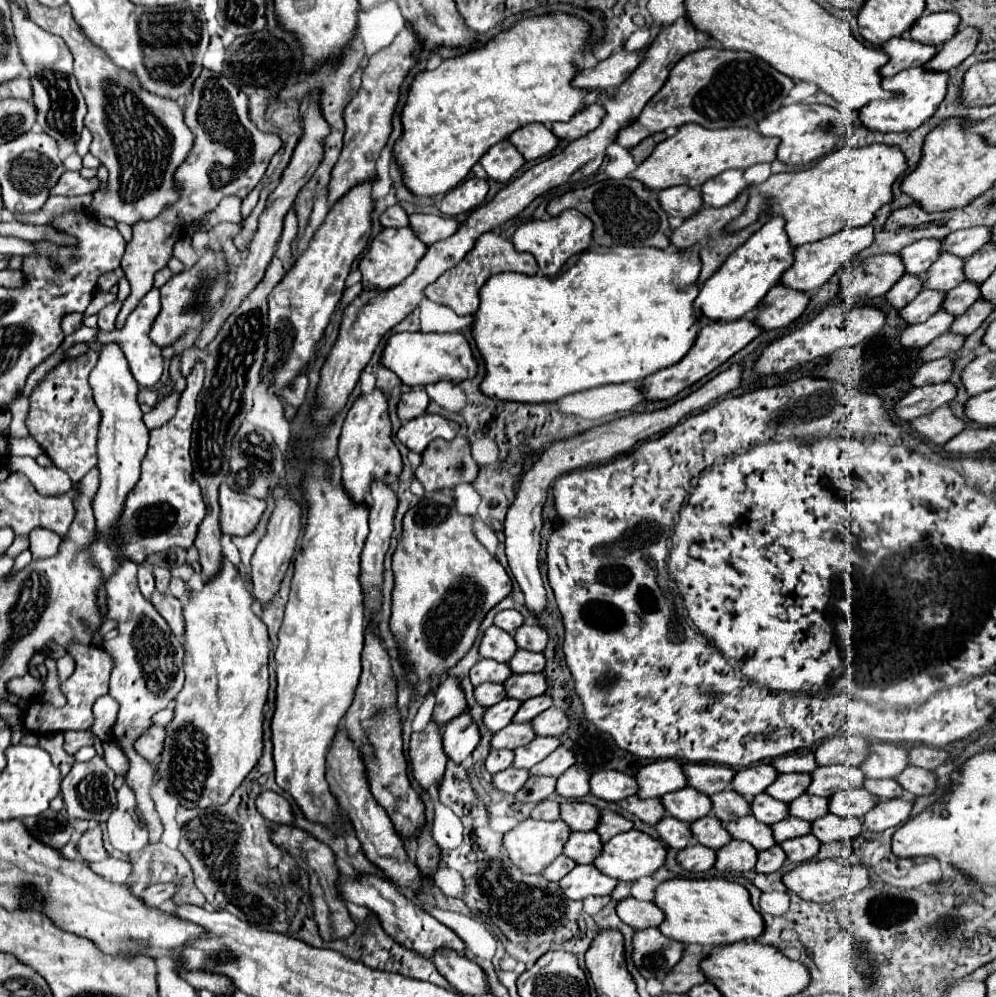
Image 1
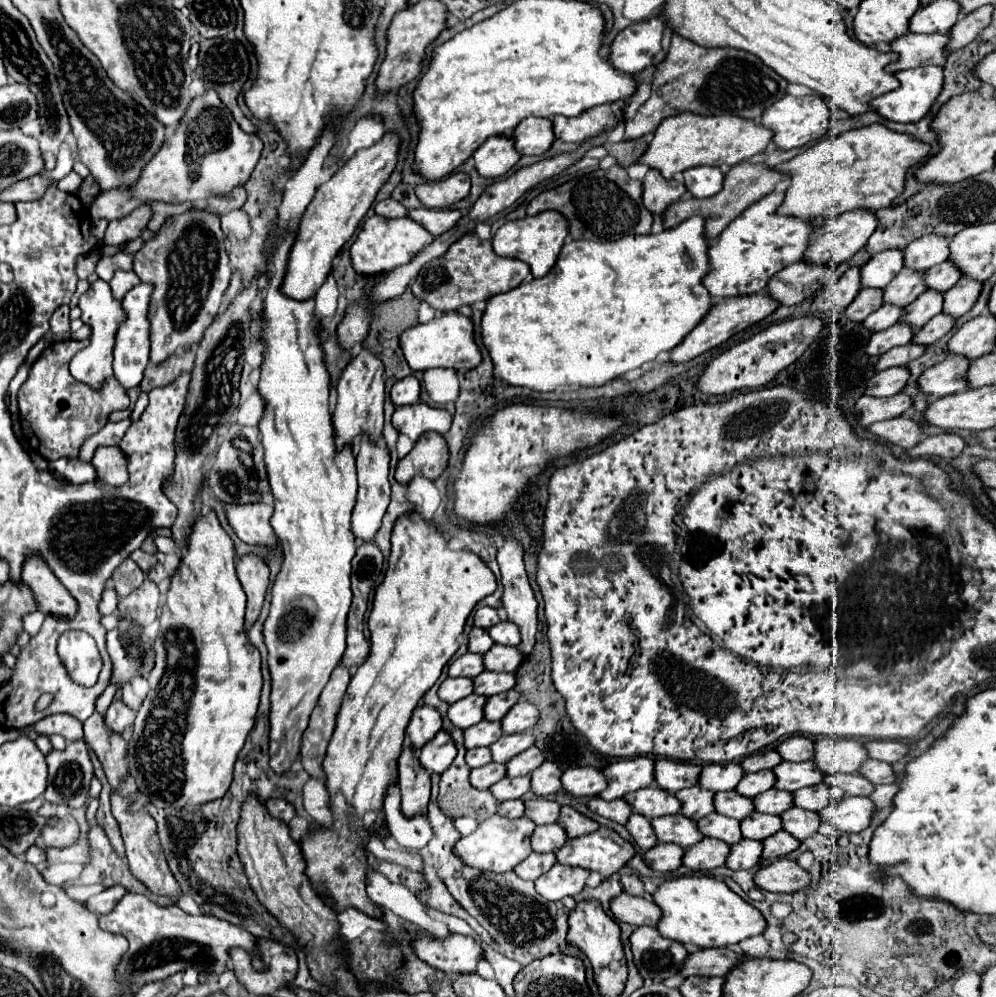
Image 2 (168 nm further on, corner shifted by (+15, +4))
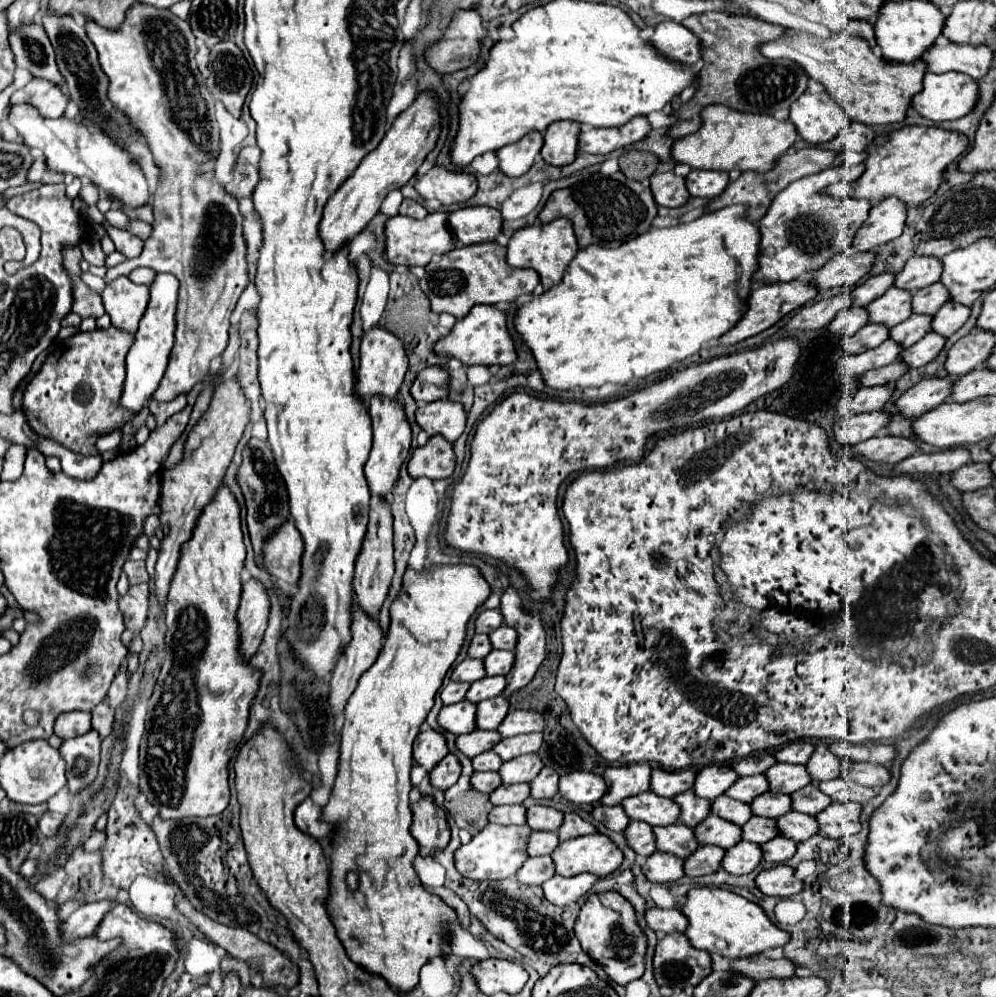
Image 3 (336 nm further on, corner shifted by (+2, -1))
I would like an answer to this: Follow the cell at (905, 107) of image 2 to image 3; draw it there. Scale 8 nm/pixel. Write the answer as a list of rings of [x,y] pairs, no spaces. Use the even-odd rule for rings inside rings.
[[[925,73],[923,91],[913,97],[913,107],[931,121],[965,117],[979,101],[979,85],[963,73]]]

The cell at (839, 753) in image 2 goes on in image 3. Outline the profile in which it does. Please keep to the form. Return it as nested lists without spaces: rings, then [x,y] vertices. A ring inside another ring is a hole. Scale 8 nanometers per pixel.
[[[825,743],[815,745],[815,751],[805,767],[809,769],[809,775],[813,777],[813,783],[829,781],[829,779],[841,777],[841,773],[843,773],[841,759],[837,755],[833,755]]]

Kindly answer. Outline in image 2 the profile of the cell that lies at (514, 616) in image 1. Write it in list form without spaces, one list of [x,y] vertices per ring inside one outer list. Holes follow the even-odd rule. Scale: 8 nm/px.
[[[486,606],[486,608],[478,608],[476,614],[474,614],[474,624],[480,626],[480,628],[484,628],[484,630],[492,628],[492,626],[498,624],[498,622],[500,622],[500,618],[498,618],[496,608],[490,608],[490,606]]]

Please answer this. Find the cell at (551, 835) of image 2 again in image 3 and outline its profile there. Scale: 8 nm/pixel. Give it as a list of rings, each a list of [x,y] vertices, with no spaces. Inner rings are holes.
[[[531,831],[529,841],[527,841],[527,855],[529,857],[539,857],[539,855],[549,855],[557,847],[559,839],[557,833],[547,833],[547,831]]]

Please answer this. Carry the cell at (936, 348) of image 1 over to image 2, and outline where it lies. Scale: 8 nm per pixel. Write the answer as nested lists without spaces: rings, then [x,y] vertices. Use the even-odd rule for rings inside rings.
[[[904,344],[904,346],[896,346],[892,350],[888,350],[886,354],[880,356],[876,368],[878,370],[886,370],[890,366],[906,366],[910,360],[920,358],[926,352],[924,344]]]

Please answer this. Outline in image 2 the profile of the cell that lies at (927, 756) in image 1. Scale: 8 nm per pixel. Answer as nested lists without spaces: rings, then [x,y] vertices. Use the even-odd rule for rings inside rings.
[[[872,740],[872,742],[866,742],[866,748],[868,748],[870,758],[876,758],[876,760],[882,760],[888,764],[898,762],[910,750],[908,744],[894,742],[894,740]]]

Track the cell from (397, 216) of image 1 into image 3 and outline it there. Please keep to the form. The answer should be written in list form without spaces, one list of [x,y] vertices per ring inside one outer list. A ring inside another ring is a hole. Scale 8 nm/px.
[[[405,199],[405,201],[401,203],[401,207],[399,207],[399,213],[401,213],[401,215],[407,215],[407,217],[413,217],[413,219],[423,219],[423,217],[427,217],[427,209],[425,209],[421,203],[413,201],[413,199]]]

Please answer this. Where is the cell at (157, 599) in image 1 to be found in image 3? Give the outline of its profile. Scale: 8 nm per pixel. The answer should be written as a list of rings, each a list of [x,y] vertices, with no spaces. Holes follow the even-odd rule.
[[[147,583],[131,585],[129,591],[119,597],[119,611],[125,617],[125,627],[133,631],[141,631],[147,619],[149,609],[149,587]]]

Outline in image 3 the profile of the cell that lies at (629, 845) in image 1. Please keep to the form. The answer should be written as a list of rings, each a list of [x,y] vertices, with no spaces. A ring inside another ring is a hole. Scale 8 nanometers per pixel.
[[[593,833],[559,843],[551,853],[551,859],[555,871],[563,877],[573,877],[585,871],[597,877],[607,877],[621,865],[623,853],[607,835]]]

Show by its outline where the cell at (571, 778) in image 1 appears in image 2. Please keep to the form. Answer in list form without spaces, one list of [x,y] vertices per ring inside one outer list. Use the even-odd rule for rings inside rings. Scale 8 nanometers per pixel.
[[[544,762],[540,768],[536,768],[530,774],[530,778],[532,778],[532,792],[536,796],[550,796],[550,794],[560,792],[562,790],[560,776],[562,776],[562,770],[556,764]]]

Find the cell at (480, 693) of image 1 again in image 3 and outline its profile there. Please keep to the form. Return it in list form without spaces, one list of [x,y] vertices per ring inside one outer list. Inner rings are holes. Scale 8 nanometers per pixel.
[[[449,683],[447,687],[443,687],[441,691],[441,701],[443,705],[451,705],[451,703],[459,703],[465,699],[465,693],[469,689],[469,683]]]

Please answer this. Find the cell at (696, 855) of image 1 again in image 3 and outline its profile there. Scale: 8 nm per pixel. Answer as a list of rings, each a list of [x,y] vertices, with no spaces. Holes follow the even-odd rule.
[[[655,851],[647,859],[647,863],[643,865],[643,873],[653,883],[673,883],[673,881],[679,881],[685,875],[683,873],[683,859],[673,857],[669,853]]]

